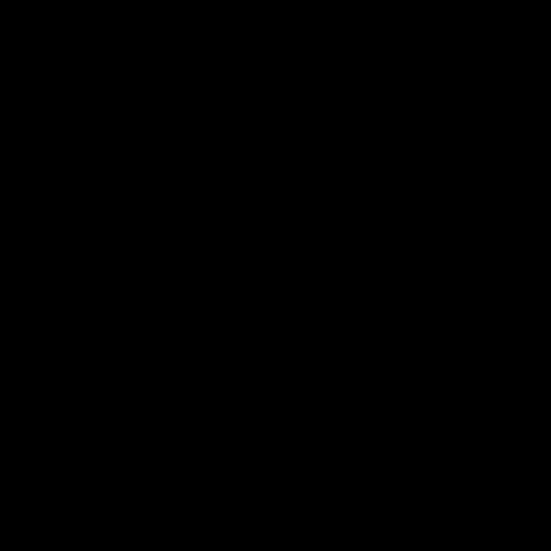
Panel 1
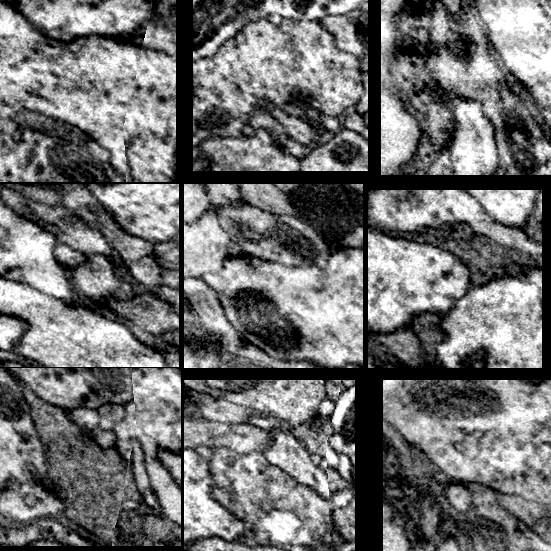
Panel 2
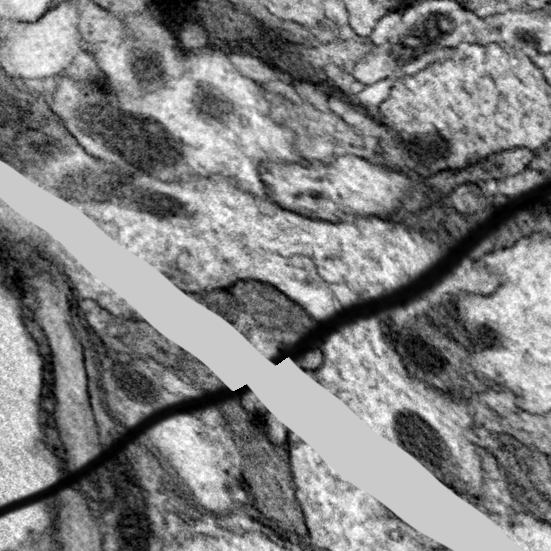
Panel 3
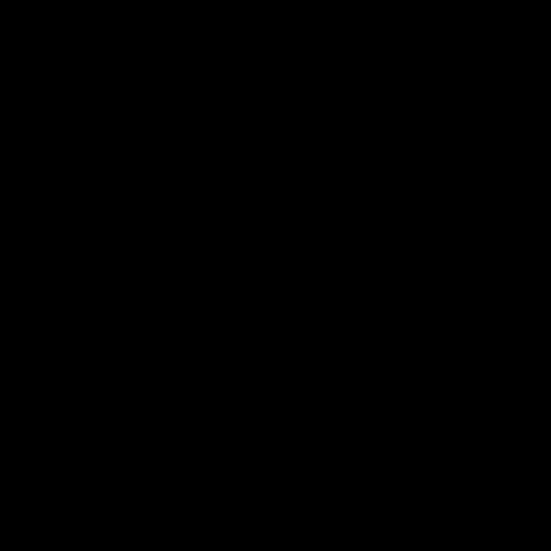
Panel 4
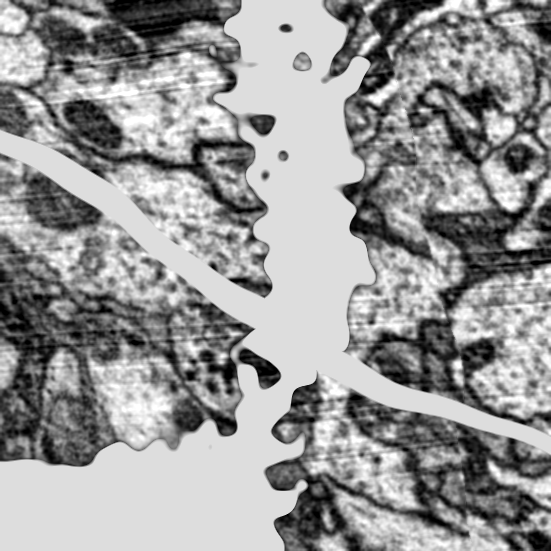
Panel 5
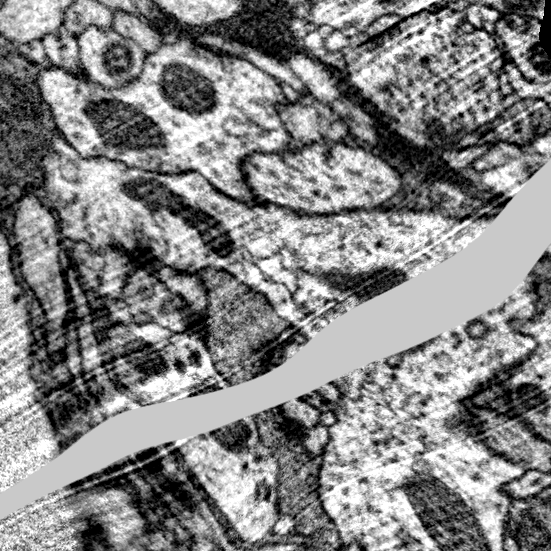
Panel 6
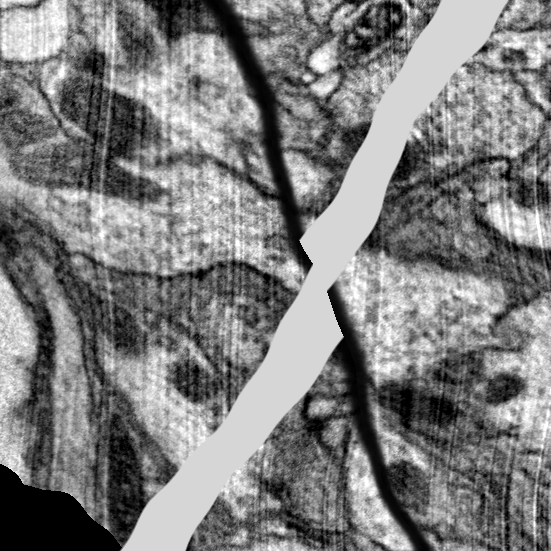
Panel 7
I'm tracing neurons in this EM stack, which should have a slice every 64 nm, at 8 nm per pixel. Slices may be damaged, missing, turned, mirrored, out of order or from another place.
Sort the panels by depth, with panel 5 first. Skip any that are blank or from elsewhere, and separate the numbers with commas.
5, 2, 7, 3, 6

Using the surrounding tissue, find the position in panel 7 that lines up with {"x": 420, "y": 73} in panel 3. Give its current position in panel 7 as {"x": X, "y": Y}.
{"x": 369, "y": 63}

